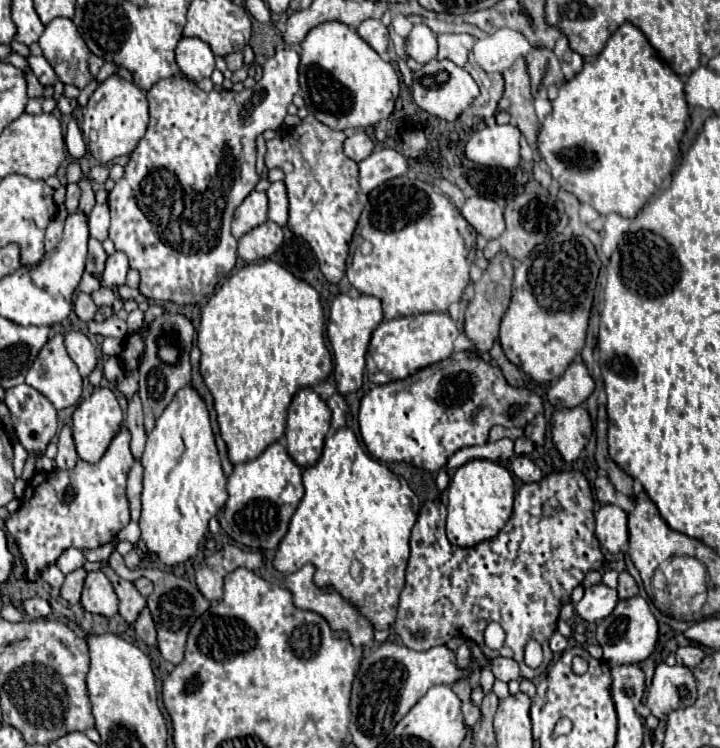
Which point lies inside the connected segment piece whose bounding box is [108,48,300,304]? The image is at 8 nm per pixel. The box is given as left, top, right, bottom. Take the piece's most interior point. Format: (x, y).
(171, 211)

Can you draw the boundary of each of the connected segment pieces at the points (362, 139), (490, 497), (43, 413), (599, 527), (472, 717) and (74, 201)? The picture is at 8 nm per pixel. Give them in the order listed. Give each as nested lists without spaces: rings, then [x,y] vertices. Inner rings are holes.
[[[362,130],[350,134],[350,136],[346,138],[346,142],[344,142],[344,154],[346,154],[348,158],[352,158],[356,164],[360,164],[360,160],[366,160],[372,152],[374,152],[374,142],[372,142],[372,138],[370,138],[366,132],[362,132]]]
[[[470,460],[464,466],[456,468],[456,472],[450,480],[450,486],[448,486],[448,518],[446,518],[448,540],[452,544],[464,548],[464,546],[476,546],[482,540],[494,538],[512,514],[514,494],[516,494],[516,486],[514,486],[514,480],[512,480],[510,472],[504,466],[500,466],[492,460]]]
[[[28,384],[8,388],[4,394],[4,404],[10,410],[12,426],[24,450],[30,456],[42,456],[48,442],[58,432],[56,408],[46,396]]]
[[[604,504],[596,512],[596,538],[612,554],[628,544],[628,514],[614,504]]]
[[[466,702],[466,704],[462,704],[462,718],[464,718],[464,726],[470,732],[474,728],[476,720],[480,720],[480,710],[472,702]]]
[[[68,184],[68,192],[66,192],[66,208],[68,208],[68,212],[70,212],[70,214],[78,210],[80,196],[82,196],[80,186],[78,186],[78,184]]]

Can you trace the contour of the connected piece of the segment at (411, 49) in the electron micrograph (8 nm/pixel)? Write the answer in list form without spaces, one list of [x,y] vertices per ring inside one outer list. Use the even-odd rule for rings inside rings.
[[[416,24],[406,38],[406,52],[418,64],[426,64],[436,58],[436,34],[426,24]]]

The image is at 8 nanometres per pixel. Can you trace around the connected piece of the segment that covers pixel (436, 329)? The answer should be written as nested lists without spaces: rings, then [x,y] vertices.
[[[428,312],[416,316],[404,316],[390,322],[382,322],[370,340],[368,354],[366,354],[366,370],[368,378],[374,384],[388,384],[396,380],[404,380],[426,368],[428,364],[436,364],[446,360],[454,352],[454,340],[458,336],[456,322],[446,312]]]

